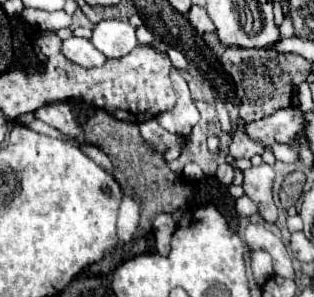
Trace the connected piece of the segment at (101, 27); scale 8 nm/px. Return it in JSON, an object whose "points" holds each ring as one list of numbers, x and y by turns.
{"points":[[120,19,100,21,92,29,90,43,108,59,124,57,138,45,134,27,128,21,120,21]]}

